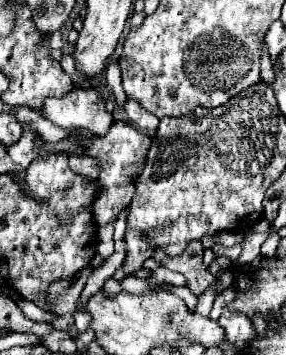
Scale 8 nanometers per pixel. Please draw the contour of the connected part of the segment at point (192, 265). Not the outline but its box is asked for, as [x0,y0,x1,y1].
[155,242,215,296]

